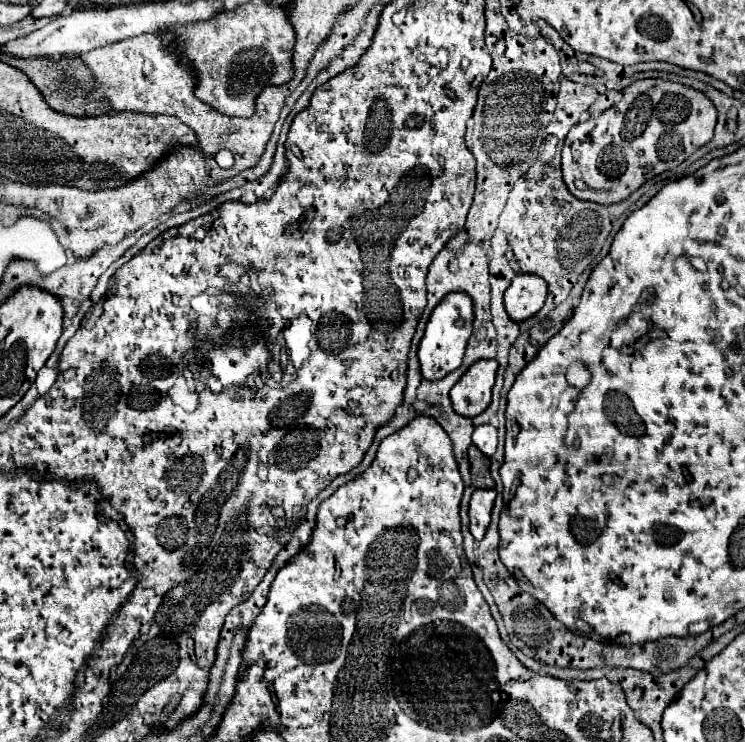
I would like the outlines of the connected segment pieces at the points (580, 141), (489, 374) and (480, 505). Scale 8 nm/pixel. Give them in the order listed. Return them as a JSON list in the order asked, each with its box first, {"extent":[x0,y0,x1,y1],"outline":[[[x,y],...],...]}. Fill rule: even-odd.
[{"extent":[562,80,716,206],"outline":[[[638,80],[624,88],[622,100],[616,110],[606,110],[598,118],[590,118],[576,124],[562,146],[562,176],[570,194],[578,200],[596,202],[610,206],[626,200],[634,190],[638,190],[646,180],[668,172],[690,158],[700,146],[704,146],[714,136],[716,108],[708,98],[688,86],[668,82],[668,80]]]},{"extent":[450,360,496,418],"outline":[[[478,360],[468,368],[468,372],[450,390],[450,400],[456,414],[472,418],[490,406],[496,370],[496,360]]]},{"extent":[470,490,496,540],"outline":[[[474,490],[474,494],[472,494],[472,500],[470,500],[470,532],[476,540],[482,540],[486,530],[488,530],[494,498],[496,498],[496,490]]]}]

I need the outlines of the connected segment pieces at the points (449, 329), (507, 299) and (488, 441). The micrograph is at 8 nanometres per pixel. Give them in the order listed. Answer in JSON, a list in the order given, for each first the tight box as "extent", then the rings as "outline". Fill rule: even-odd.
[{"extent":[418,294,474,382],"outline":[[[448,294],[448,298],[444,298],[434,312],[428,318],[426,324],[426,332],[420,340],[418,346],[418,362],[420,362],[420,372],[422,378],[434,382],[444,378],[444,374],[454,372],[464,358],[464,350],[466,350],[466,342],[472,334],[472,320],[474,320],[474,312],[472,312],[472,300],[466,294]]]},{"extent":[504,274,546,322],"outline":[[[518,274],[504,294],[504,306],[514,322],[532,318],[546,300],[546,282],[536,274]]]},{"extent":[472,424,498,458],"outline":[[[482,424],[474,430],[472,434],[472,442],[476,448],[480,448],[488,458],[494,456],[498,440],[496,440],[496,428],[492,424]]]}]

